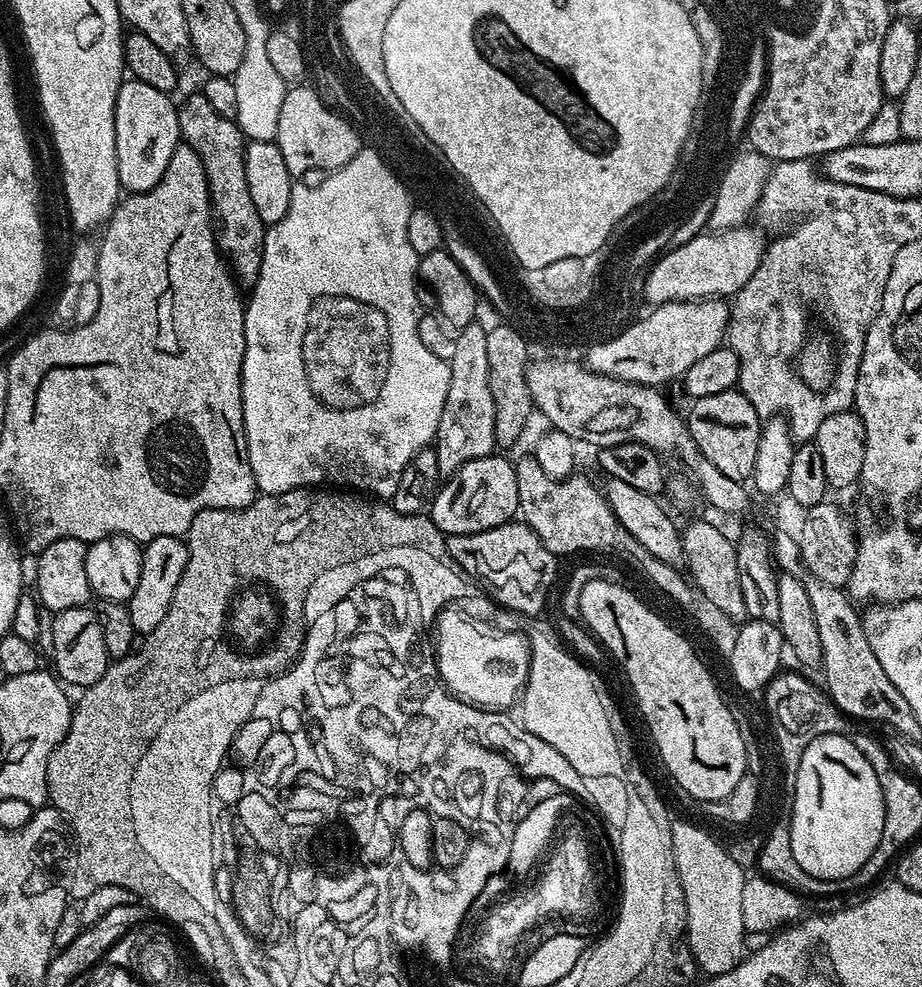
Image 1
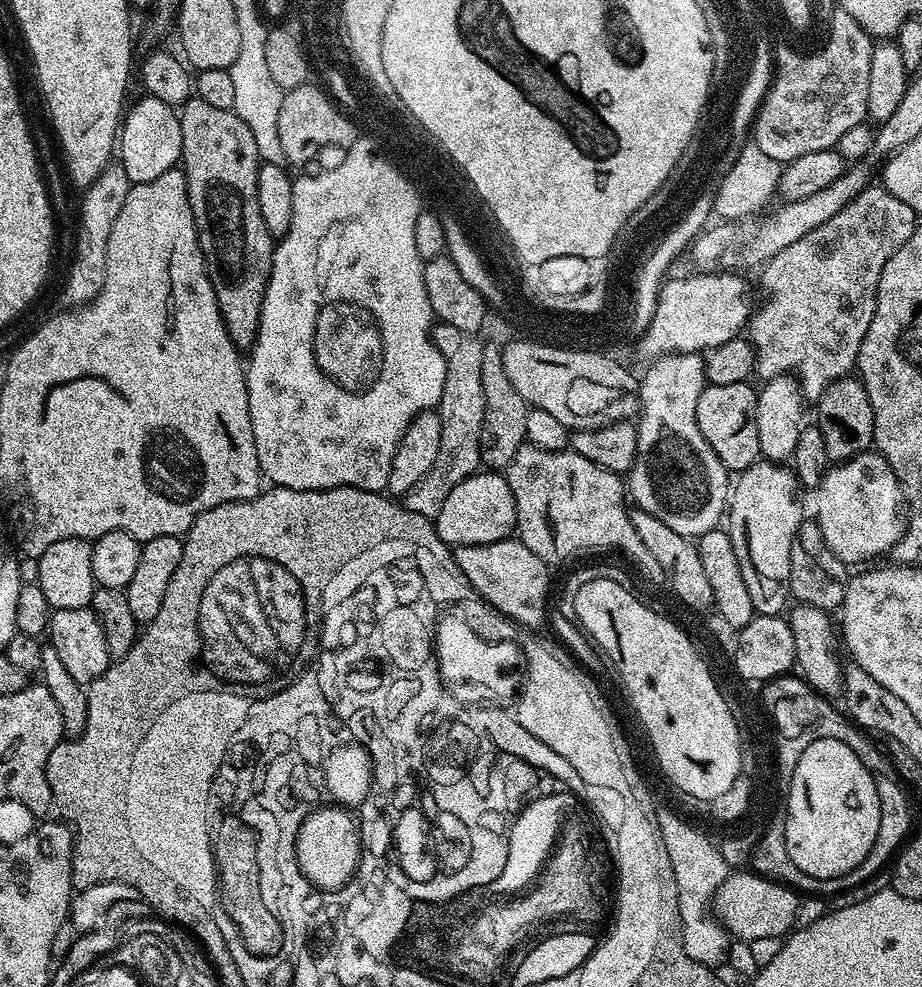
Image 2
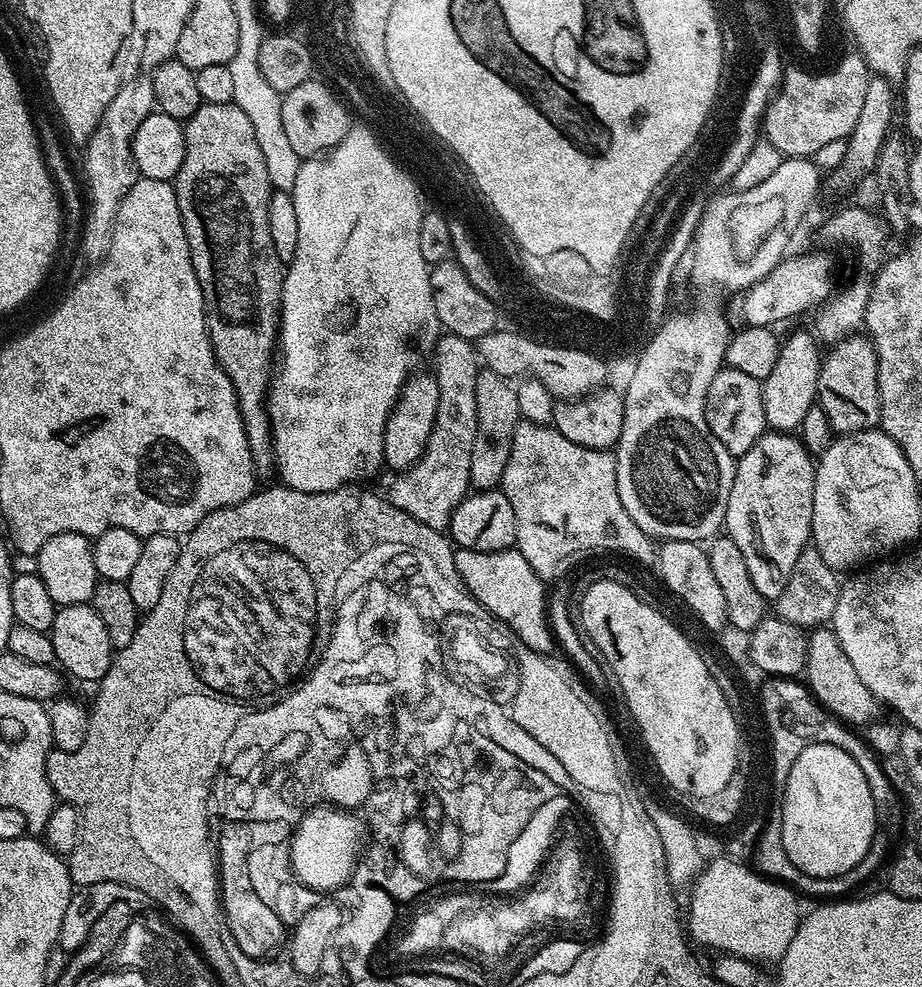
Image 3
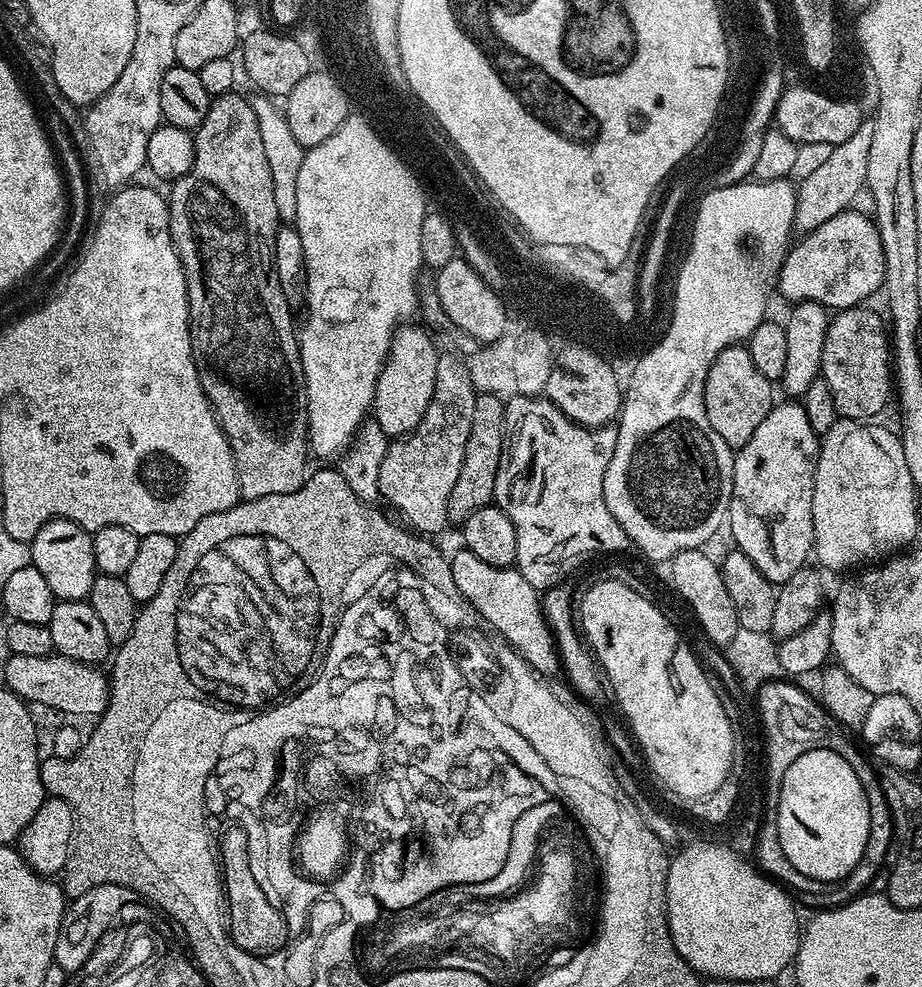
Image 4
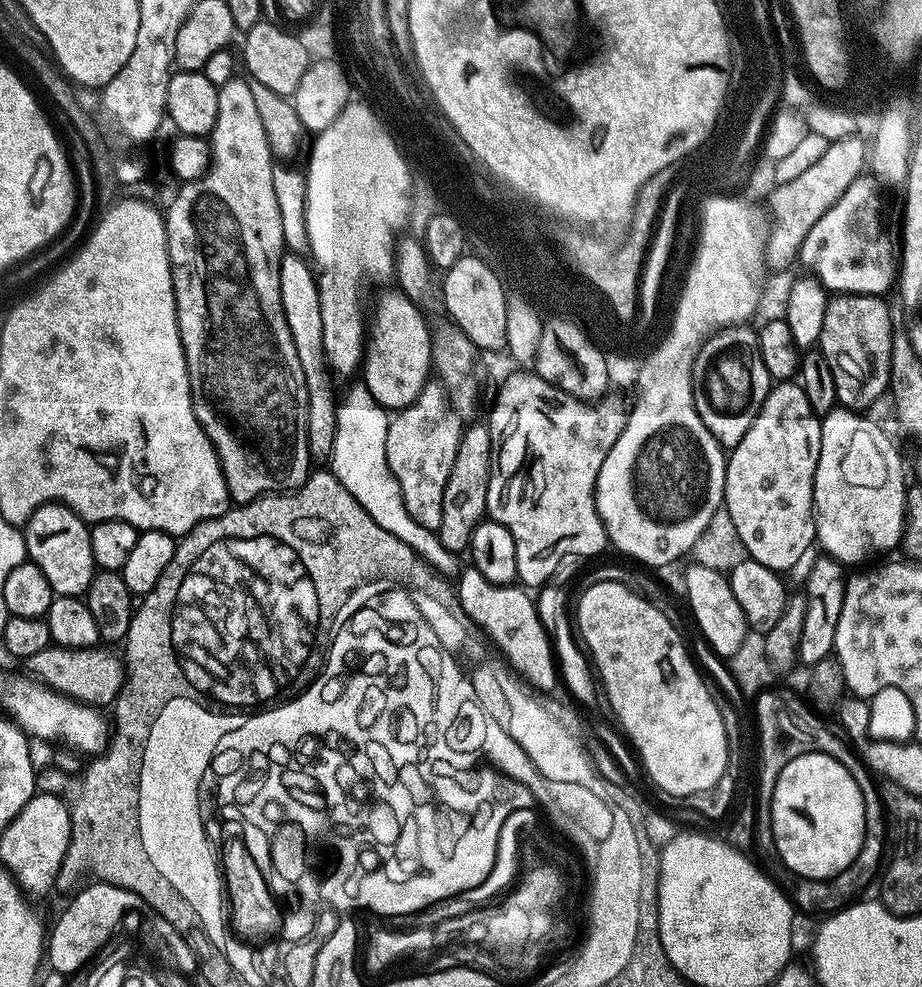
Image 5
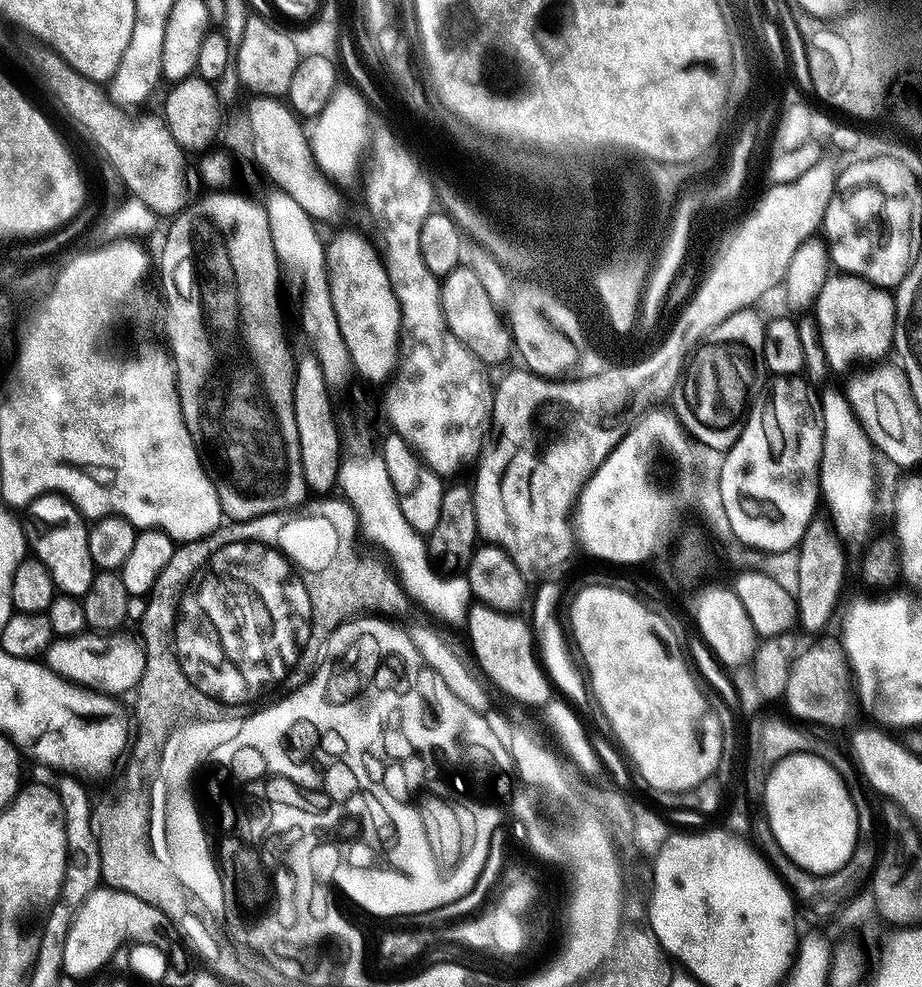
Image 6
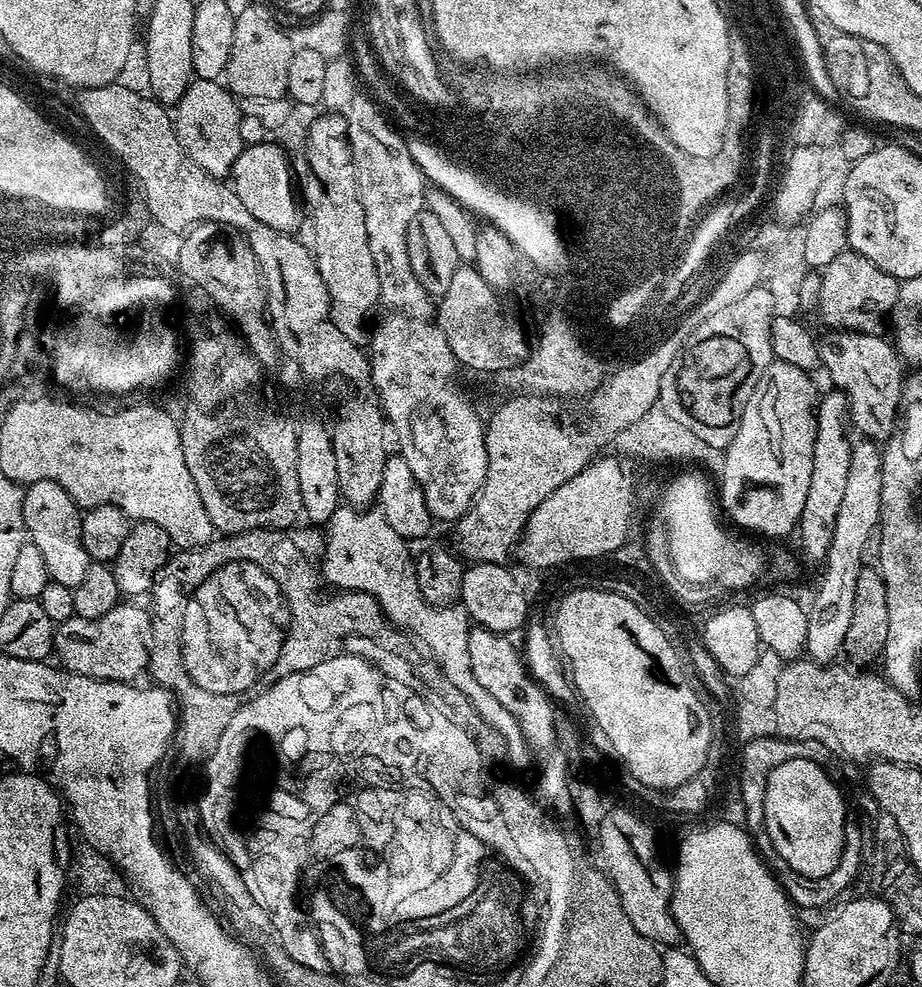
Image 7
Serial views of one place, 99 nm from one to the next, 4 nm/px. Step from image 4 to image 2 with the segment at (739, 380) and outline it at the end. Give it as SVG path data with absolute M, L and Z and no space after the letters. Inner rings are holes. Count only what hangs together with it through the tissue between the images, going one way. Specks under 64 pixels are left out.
M733 382L731 386L708 384L698 398L698 410L696 411L698 430L702 430L702 438L706 438L706 442L710 442L710 446L714 450L714 454L718 454L722 466L732 474L746 471L751 464L761 459L760 447L758 446L758 422L756 421L757 389L751 388L752 386L748 382Z

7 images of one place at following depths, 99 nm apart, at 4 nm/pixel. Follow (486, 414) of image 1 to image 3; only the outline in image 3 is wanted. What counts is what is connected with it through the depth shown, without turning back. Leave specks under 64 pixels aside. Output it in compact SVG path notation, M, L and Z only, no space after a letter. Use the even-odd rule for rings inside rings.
M441 335L436 341L435 356L434 375L440 401L430 442L426 442L422 458L395 477L396 481L386 496L394 506L398 506L398 510L406 510L410 518L418 518L418 522L426 522L426 526L444 530L456 507L470 492L470 450L474 450L474 434L478 430L474 382L482 368L478 363L477 345L461 336Z

